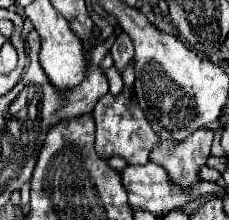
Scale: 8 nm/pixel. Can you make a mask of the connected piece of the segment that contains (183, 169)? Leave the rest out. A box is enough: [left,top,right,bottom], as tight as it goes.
[149,128,213,192]

